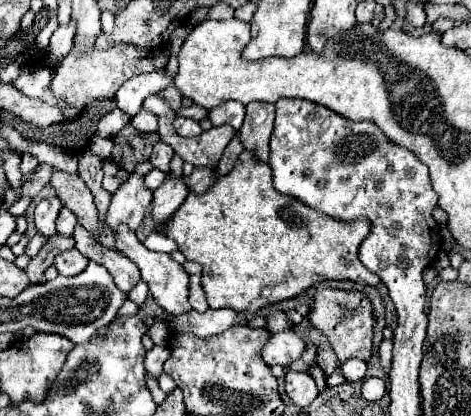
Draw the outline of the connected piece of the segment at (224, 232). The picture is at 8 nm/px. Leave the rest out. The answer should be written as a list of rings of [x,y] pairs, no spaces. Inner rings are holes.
[[[243,151],[235,169],[213,183],[203,195],[187,195],[185,203],[177,209],[171,221],[165,223],[161,233],[177,241],[179,251],[189,259],[203,265],[203,289],[211,309],[233,309],[247,315],[261,307],[293,299],[309,287],[327,281],[355,281],[361,285],[379,285],[379,277],[359,261],[359,243],[369,235],[371,223],[367,219],[355,219],[355,223],[343,223],[329,215],[319,215],[311,207],[275,191],[273,175],[267,163],[259,161],[253,151]]]

